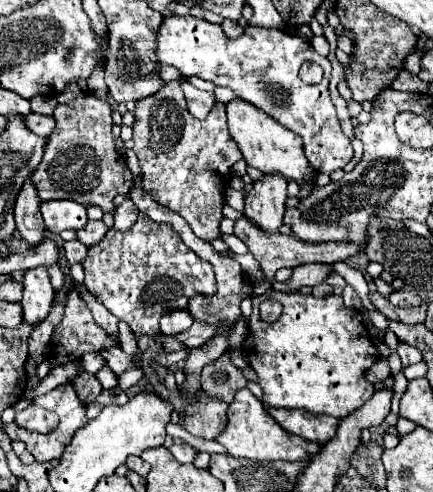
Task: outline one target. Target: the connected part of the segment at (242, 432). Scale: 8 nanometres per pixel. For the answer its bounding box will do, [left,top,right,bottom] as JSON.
[217,388,321,460]

